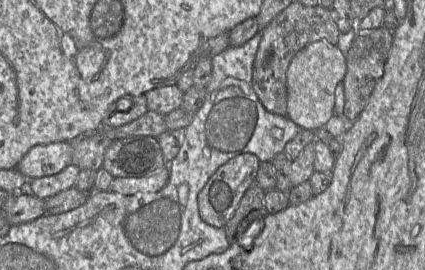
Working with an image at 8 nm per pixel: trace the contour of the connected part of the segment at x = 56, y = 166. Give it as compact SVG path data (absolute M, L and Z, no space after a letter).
M60 141L33 146L20 160L18 169L27 179L59 173L72 163L73 142Z

